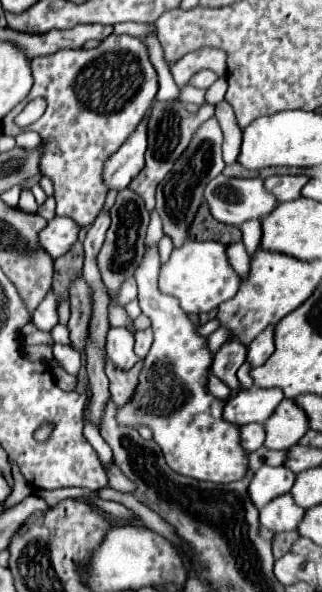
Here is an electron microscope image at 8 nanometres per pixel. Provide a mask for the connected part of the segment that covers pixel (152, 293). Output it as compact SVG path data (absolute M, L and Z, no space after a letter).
M147 246L143 260L135 268L139 286L139 306L151 318L155 340L143 360L139 388L131 404L117 410L117 420L125 426L149 426L153 440L161 448L171 470L215 484L231 484L247 474L247 452L239 446L239 428L219 420L225 402L207 392L207 372L211 370L213 354L205 346L205 338L197 336L195 324L183 314L173 296L163 296L157 288L159 250Z

